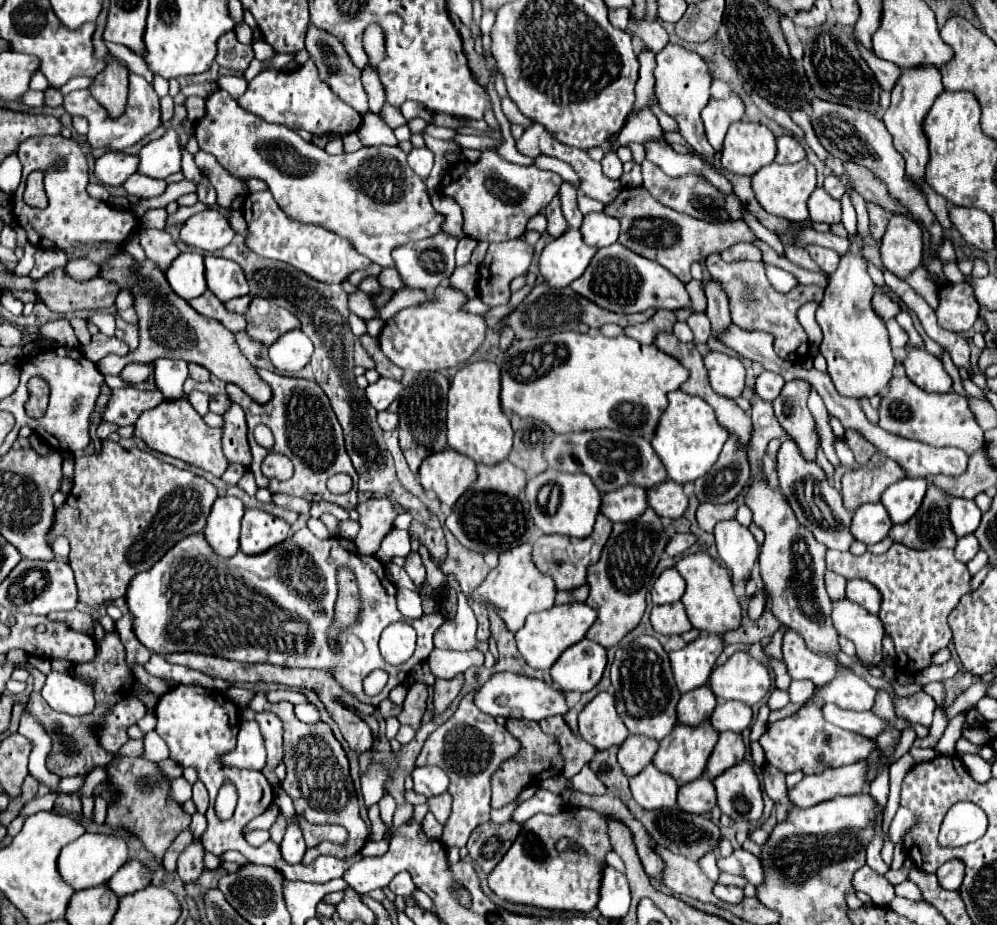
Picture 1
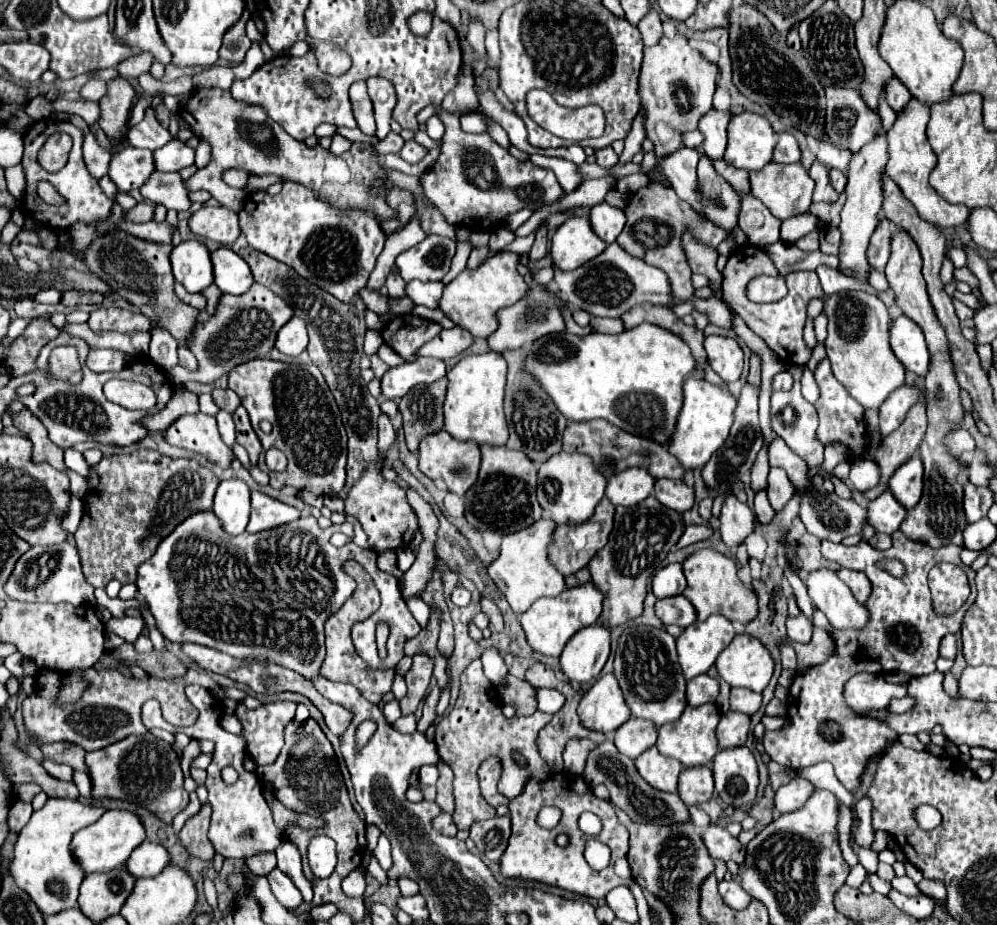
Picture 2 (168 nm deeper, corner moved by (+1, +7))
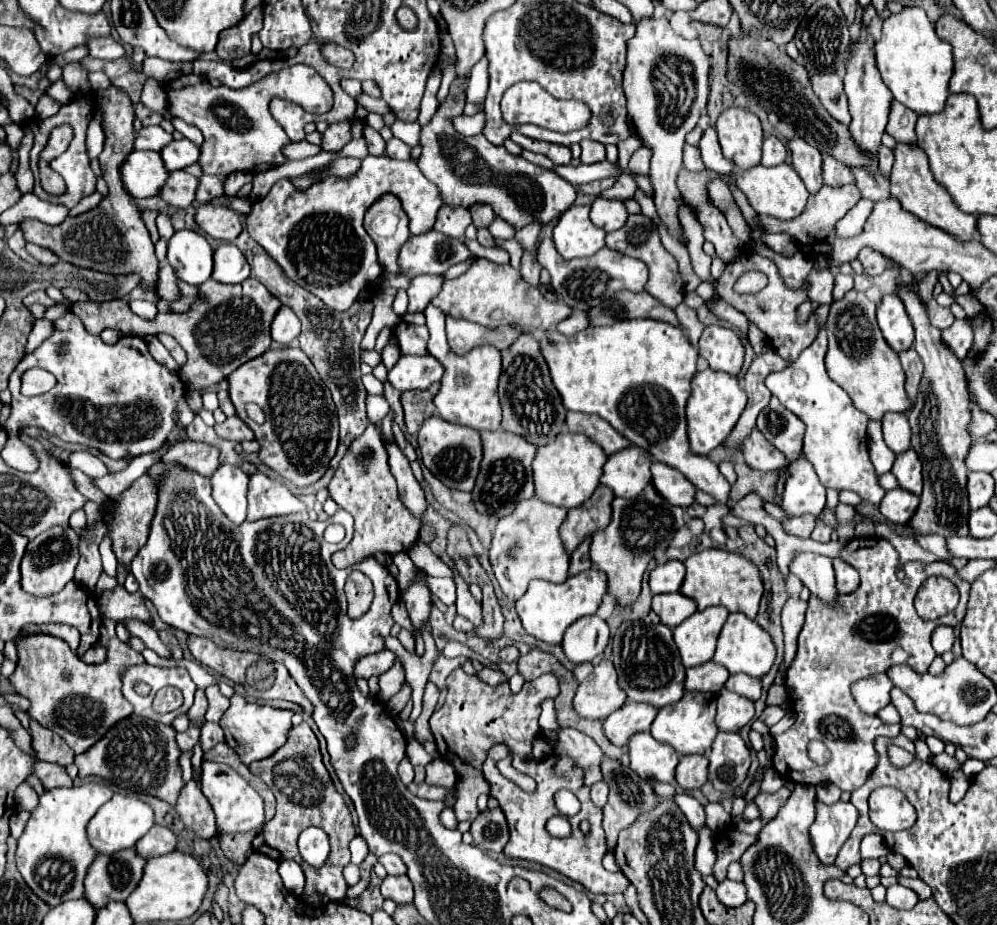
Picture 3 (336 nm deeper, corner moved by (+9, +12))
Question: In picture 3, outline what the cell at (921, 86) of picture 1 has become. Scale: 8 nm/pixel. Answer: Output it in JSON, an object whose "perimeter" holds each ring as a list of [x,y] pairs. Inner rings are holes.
{"perimeter":[[[897,142],[893,154],[895,154],[895,162],[893,162],[891,178],[889,178],[891,180],[891,196],[897,198],[905,210],[917,214],[923,222],[937,226],[937,228],[953,234],[959,240],[971,240],[975,226],[977,226],[977,216],[961,212],[953,204],[949,194],[945,194],[945,190],[933,180],[933,174],[931,174],[929,164],[927,164],[925,150],[917,144]]]}

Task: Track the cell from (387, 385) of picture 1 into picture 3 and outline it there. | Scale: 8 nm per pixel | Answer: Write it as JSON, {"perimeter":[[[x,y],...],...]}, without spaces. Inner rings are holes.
{"perimeter":[[[401,354],[397,364],[389,370],[387,380],[395,390],[405,392],[405,390],[429,388],[433,382],[439,382],[441,376],[443,376],[443,366],[431,354],[423,356]]]}

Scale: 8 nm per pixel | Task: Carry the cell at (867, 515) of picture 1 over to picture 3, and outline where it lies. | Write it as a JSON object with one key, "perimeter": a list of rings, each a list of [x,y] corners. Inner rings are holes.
{"perimeter":[[[895,488],[883,496],[879,510],[885,520],[893,524],[907,524],[907,520],[913,516],[913,510],[917,508],[917,502],[919,502],[919,496],[913,496],[907,490]]]}

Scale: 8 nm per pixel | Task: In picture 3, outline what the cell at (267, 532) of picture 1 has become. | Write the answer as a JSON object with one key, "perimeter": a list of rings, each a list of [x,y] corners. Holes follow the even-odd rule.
{"perimeter":[[[261,472],[251,474],[247,500],[249,500],[247,508],[249,522],[305,510],[305,504],[299,498],[295,498],[285,484],[279,484]]]}

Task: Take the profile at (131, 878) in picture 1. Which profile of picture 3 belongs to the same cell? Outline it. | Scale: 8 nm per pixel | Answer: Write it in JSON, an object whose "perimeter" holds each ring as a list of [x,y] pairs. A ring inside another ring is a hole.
{"perimeter":[[[153,826],[153,830],[149,830],[149,834],[145,834],[145,838],[141,838],[141,842],[137,842],[135,850],[145,860],[169,854],[175,850],[175,834],[169,828]]]}

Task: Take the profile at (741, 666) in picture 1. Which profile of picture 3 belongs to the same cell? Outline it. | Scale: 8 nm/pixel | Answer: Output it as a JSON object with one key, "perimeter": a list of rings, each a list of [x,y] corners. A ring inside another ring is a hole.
{"perimeter":[[[739,612],[729,614],[729,618],[719,634],[713,662],[727,668],[731,674],[743,672],[743,674],[749,674],[753,678],[761,678],[763,674],[769,672],[769,668],[773,666],[773,660],[775,660],[775,646],[771,642],[771,636],[765,630],[761,630],[755,620],[749,620]]]}

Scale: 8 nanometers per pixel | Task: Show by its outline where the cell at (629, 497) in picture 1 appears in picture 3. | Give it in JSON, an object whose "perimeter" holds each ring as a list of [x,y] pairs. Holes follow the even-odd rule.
{"perimeter":[[[629,446],[607,458],[603,466],[601,484],[609,486],[615,496],[637,498],[651,482],[649,466],[651,456],[637,446]]]}

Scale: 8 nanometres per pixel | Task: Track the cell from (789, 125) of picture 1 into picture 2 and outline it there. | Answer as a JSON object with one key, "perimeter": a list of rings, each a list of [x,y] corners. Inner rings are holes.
{"perimeter":[[[818,140],[818,144],[819,151],[817,159],[825,165],[827,170],[835,168],[841,171],[847,171],[851,153],[849,156],[848,152],[836,149],[827,140]]]}

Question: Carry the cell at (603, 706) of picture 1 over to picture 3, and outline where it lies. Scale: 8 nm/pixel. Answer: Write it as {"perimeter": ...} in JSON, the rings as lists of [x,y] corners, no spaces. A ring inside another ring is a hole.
{"perimeter":[[[603,660],[593,668],[593,674],[587,676],[573,698],[573,708],[581,718],[593,718],[593,720],[605,720],[609,714],[619,710],[625,704],[625,692],[617,686],[617,674],[611,664],[611,660]]]}

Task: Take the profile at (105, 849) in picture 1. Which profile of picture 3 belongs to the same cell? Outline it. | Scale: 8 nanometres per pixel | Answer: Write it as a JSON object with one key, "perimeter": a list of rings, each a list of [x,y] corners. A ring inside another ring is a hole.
{"perimeter":[[[115,794],[109,802],[105,802],[105,806],[101,806],[101,810],[97,810],[95,818],[89,820],[87,838],[89,838],[89,842],[91,842],[91,846],[95,848],[97,854],[111,856],[119,850],[133,848],[135,842],[141,836],[145,836],[153,824],[155,824],[153,822],[153,810],[151,810],[149,804],[141,802],[139,798],[129,798],[129,796],[123,796],[123,794]]]}

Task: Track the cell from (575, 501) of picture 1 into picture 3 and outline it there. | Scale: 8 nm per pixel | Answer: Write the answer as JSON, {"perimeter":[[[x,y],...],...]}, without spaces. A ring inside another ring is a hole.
{"perimeter":[[[559,434],[553,442],[537,448],[537,456],[533,460],[533,480],[535,480],[535,494],[547,504],[561,506],[561,508],[577,508],[581,506],[595,488],[599,486],[601,468],[607,456],[595,442],[589,442],[583,434]]]}

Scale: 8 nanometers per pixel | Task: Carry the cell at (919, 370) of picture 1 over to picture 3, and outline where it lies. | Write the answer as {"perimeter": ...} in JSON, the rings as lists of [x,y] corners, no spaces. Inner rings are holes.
{"perimeter":[[[895,294],[883,296],[883,300],[877,308],[877,322],[879,322],[879,328],[881,328],[887,344],[897,354],[905,352],[913,346],[913,342],[915,342],[913,326],[909,322],[903,302]]]}

